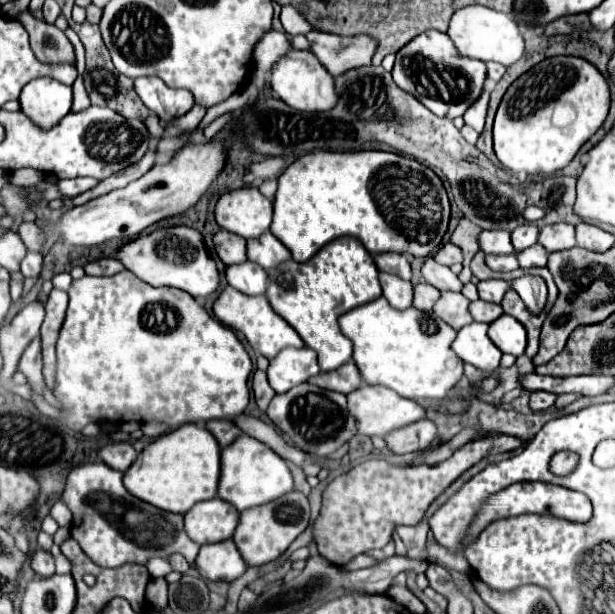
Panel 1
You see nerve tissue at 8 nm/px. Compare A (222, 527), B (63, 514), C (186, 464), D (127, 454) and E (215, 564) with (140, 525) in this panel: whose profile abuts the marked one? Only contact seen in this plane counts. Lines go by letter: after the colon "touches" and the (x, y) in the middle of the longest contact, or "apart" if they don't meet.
A: touches (187, 534)
B: touches (69, 509)
C: touches (144, 500)
D: touches (109, 466)
E: touches (196, 555)

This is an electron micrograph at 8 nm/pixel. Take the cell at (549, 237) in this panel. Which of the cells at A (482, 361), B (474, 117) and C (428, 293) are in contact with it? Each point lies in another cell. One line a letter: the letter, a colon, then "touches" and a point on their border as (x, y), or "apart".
A: apart
B: apart
C: apart

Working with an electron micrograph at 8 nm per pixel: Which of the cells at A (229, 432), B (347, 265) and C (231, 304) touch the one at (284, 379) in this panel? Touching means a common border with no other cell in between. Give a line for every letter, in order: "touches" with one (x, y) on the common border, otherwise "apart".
A: apart
B: touches (316, 356)
C: touches (287, 347)

